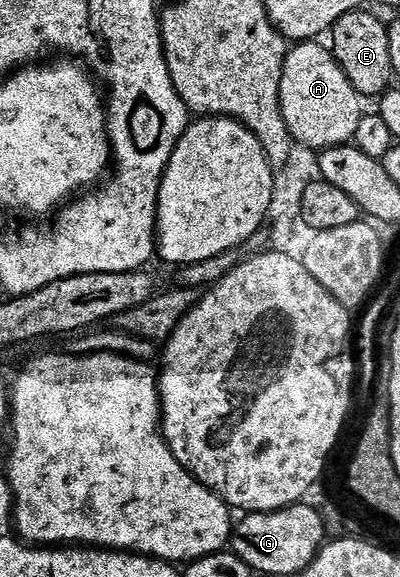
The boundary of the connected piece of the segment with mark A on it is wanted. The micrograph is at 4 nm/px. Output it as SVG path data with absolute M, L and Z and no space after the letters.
M304 41L294 45L286 53L280 79L280 106L288 132L294 143L316 152L352 143L365 115L362 96L353 88L332 51L320 44Z

